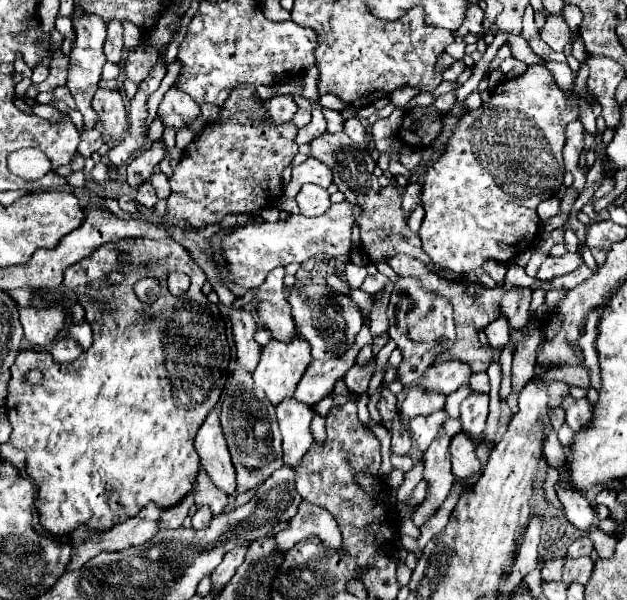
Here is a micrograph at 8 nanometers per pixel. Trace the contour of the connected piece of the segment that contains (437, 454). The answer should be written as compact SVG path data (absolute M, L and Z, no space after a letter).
M448 419L438 429L436 439L424 451L424 481L428 485L426 485L424 501L412 513L412 523L416 527L422 527L436 513L436 509L444 503L444 499L454 483L454 475L450 469L448 443L460 431L462 431L460 419Z

